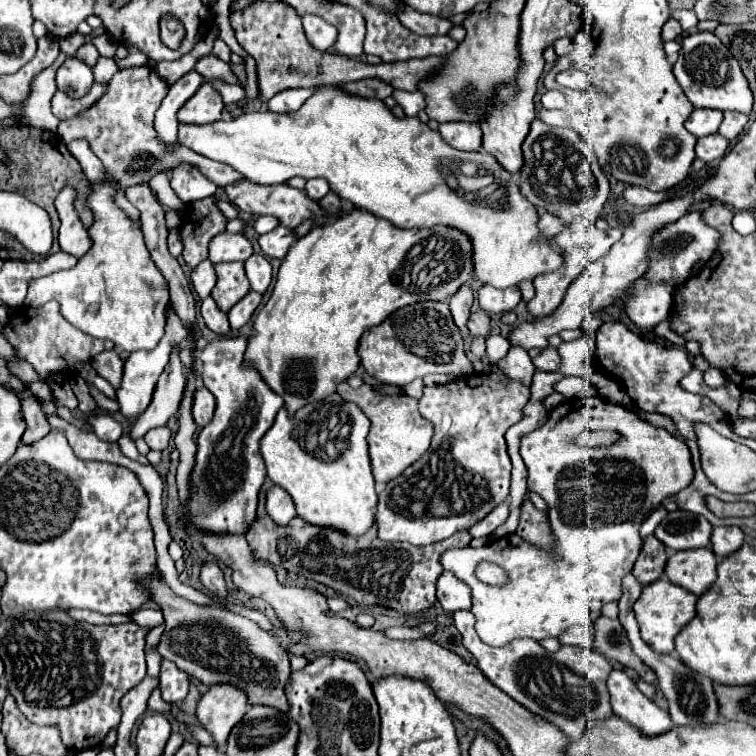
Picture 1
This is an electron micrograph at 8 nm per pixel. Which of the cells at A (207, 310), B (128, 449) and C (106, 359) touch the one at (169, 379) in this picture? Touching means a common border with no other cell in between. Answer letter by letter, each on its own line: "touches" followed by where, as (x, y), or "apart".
A: apart
B: touches (130, 436)
C: apart

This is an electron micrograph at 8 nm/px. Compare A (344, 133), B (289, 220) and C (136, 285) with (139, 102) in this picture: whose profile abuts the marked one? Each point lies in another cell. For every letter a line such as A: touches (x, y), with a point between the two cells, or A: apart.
A: touches (211, 158)
B: touches (231, 182)
C: touches (114, 180)

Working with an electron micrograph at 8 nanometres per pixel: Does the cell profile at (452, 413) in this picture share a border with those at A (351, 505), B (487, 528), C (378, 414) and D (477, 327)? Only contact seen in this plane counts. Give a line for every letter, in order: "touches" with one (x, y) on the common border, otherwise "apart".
A: touches (376, 507)
B: touches (488, 513)
C: touches (424, 451)
D: apart

